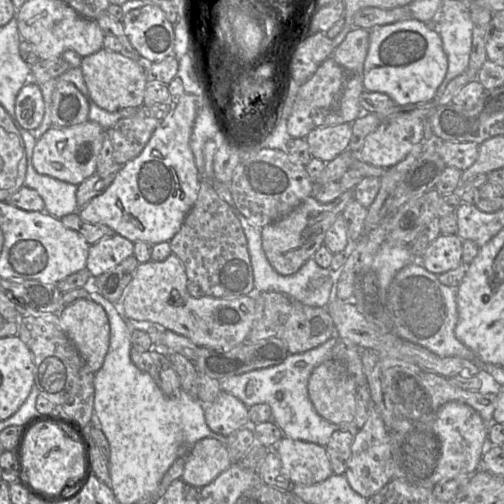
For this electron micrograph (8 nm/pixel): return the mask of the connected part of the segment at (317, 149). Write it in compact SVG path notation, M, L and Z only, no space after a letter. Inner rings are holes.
M341 123L315 128L305 140L311 156L328 163L348 149L351 136L351 124Z

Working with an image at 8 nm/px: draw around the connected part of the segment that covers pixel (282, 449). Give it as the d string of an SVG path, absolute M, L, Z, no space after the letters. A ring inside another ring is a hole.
M283 436L274 447L293 485L310 486L333 474L326 448Z

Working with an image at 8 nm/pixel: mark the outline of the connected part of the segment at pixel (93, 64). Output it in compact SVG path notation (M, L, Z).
M105 48L82 57L80 68L88 88L89 100L108 112L117 112L128 107L143 105L146 84L146 64L138 55L125 55Z

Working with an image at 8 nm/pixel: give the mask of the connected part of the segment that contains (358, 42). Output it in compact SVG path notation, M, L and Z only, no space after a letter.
M353 28L335 48L332 57L343 68L361 77L369 48L369 31Z

